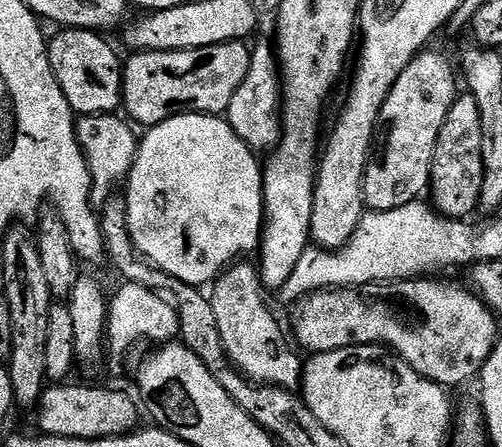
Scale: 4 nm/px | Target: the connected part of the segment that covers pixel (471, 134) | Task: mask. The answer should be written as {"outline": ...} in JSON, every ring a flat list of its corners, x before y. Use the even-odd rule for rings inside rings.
{"outline":[[463,94,453,102,449,118,445,118,445,126,441,126,433,158,429,196,432,196,430,199,434,207,443,216,452,220,467,220,470,212,479,208,482,181,481,114,477,114,477,102,473,102,471,95]]}

